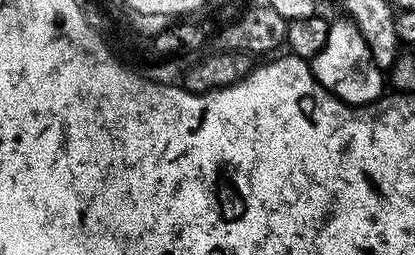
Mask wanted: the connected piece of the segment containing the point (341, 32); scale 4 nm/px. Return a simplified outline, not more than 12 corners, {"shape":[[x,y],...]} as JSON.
{"shape":[[333,20],[312,74],[347,105],[370,105],[385,74],[353,21]]}

